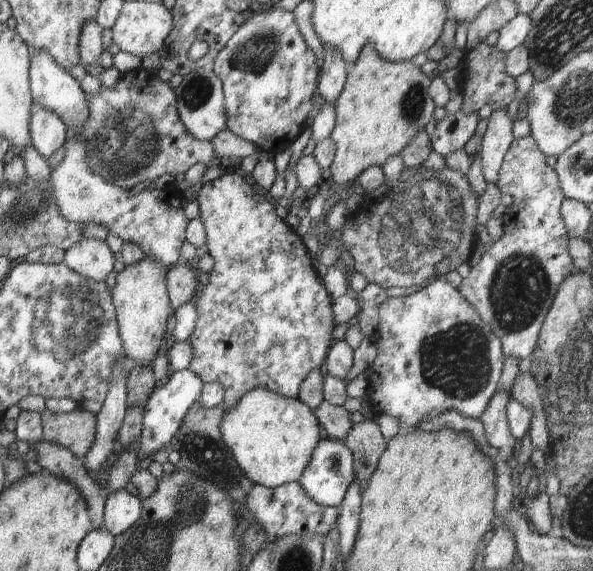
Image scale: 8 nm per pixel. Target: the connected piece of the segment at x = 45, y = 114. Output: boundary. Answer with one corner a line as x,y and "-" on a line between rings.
33,101
31,105
31,140
35,151
46,161
66,141
67,127
53,113

